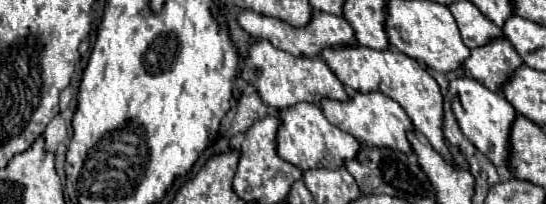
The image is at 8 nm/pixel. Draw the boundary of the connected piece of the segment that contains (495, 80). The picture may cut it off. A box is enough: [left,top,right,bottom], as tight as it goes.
[464,38,522,92]

